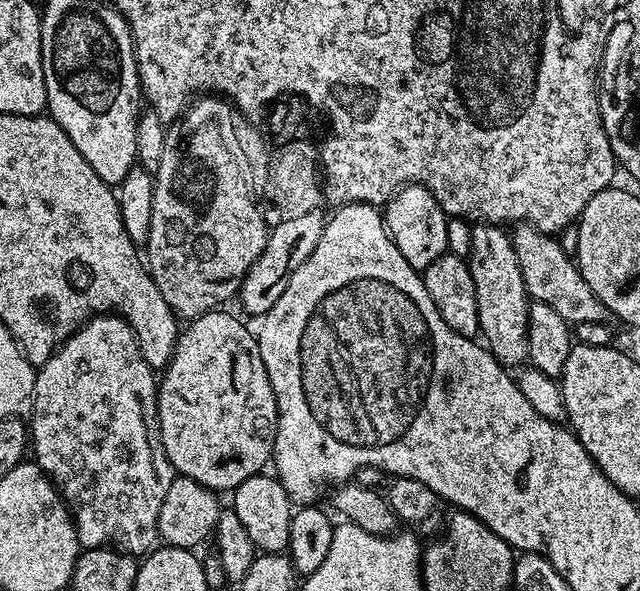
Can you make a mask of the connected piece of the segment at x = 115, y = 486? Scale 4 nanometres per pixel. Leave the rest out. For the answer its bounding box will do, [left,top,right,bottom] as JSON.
[31,313,174,557]

